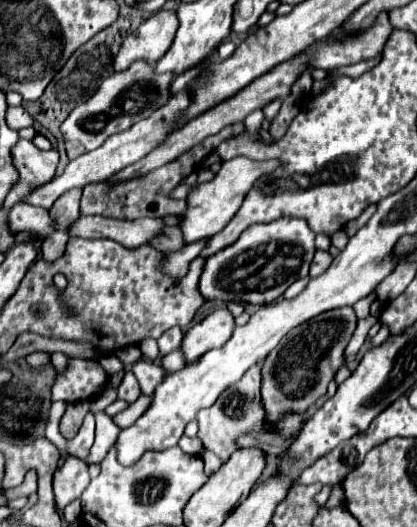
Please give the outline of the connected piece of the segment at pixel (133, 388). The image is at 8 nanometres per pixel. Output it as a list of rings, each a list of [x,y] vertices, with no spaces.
[[[131,371],[125,373],[125,377],[123,377],[123,381],[121,381],[117,393],[119,393],[119,399],[123,399],[123,401],[127,401],[127,403],[137,401],[137,397],[141,395],[139,383],[137,383],[137,379],[135,379],[135,375],[133,375]]]

